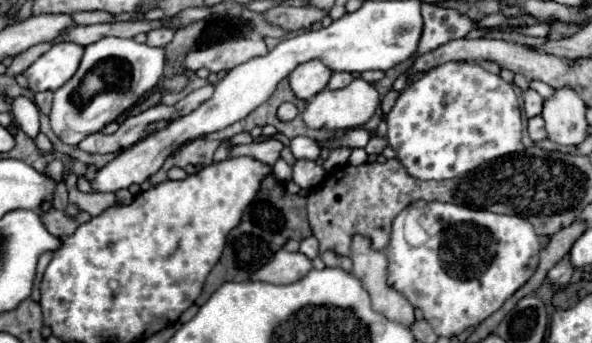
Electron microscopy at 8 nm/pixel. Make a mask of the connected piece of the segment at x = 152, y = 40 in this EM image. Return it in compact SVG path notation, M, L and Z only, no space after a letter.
M171 28L151 30L151 32L147 32L147 44L149 46L167 46L173 40L173 34L175 34L175 30L171 30Z

